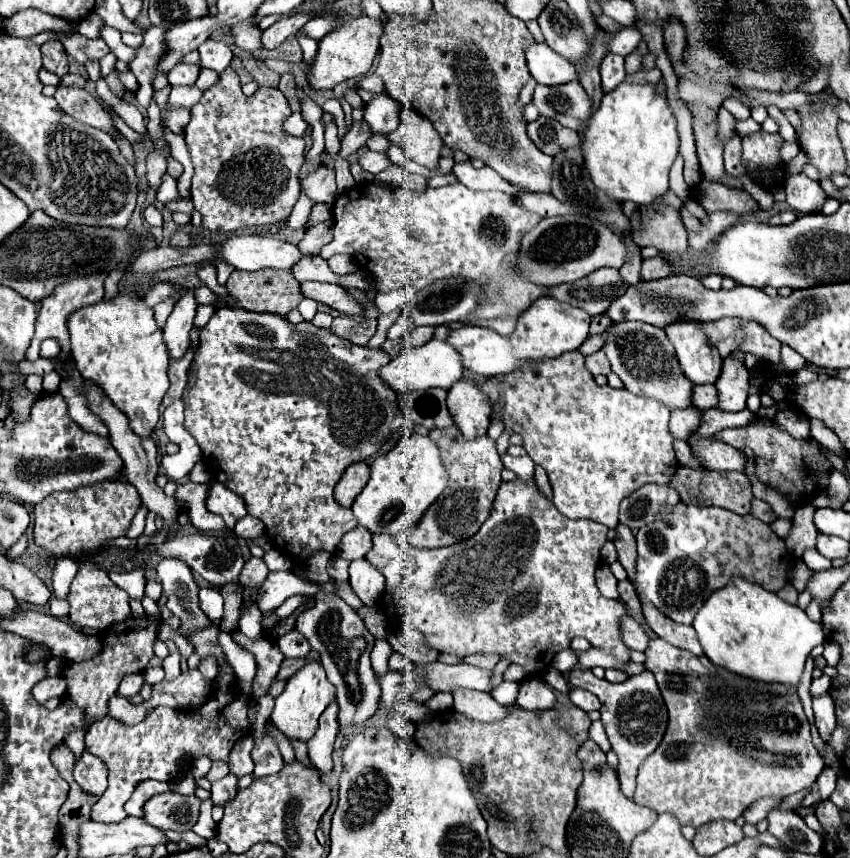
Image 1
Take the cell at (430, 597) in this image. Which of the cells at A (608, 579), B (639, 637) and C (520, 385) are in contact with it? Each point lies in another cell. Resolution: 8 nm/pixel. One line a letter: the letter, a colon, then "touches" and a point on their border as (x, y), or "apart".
A: touches (597, 586)
B: touches (620, 633)
C: touches (577, 518)

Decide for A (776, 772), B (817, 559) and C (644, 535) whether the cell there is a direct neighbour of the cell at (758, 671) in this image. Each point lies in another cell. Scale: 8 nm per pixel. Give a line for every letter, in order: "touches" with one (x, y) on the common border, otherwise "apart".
A: touches (767, 682)
B: apart
C: touches (727, 583)

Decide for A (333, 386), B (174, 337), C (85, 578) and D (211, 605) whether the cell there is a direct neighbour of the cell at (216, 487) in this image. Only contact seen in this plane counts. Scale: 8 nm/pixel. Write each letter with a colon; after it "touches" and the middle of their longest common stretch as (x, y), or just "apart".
A: touches (234, 492)
B: apart
C: apart
D: apart

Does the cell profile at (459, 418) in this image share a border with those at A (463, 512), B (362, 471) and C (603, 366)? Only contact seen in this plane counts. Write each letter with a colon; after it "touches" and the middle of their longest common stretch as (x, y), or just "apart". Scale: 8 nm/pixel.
A: touches (463, 436)
B: apart
C: apart

